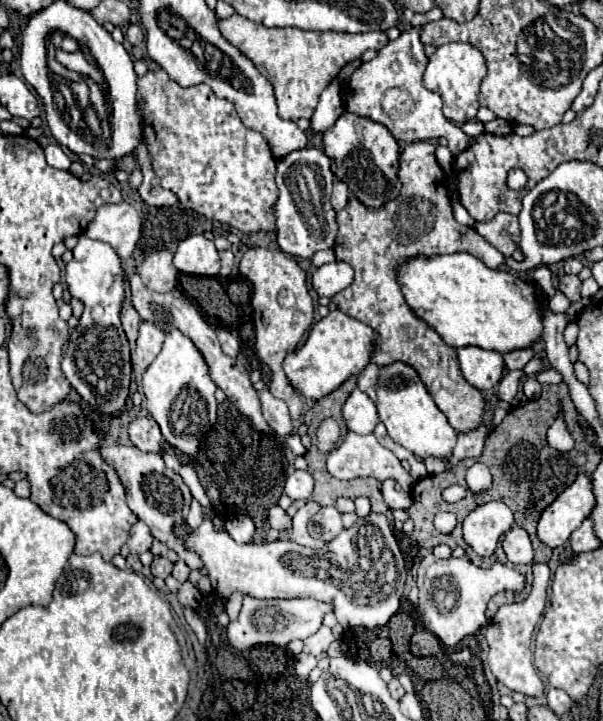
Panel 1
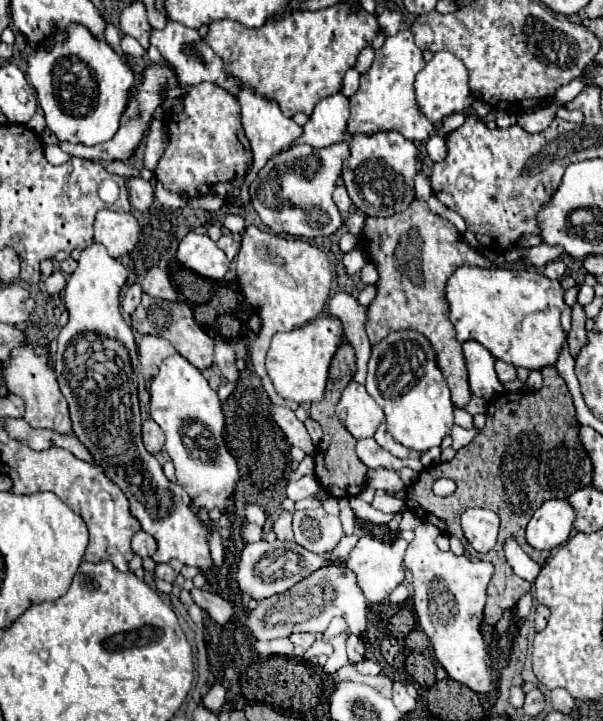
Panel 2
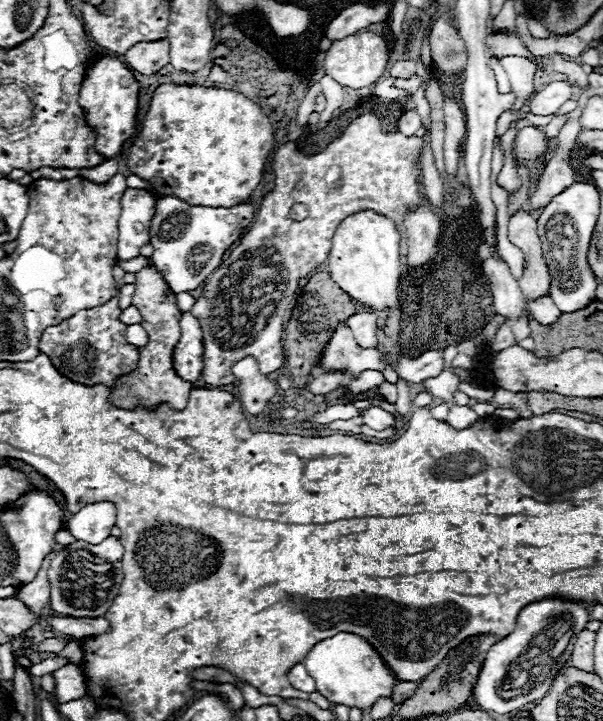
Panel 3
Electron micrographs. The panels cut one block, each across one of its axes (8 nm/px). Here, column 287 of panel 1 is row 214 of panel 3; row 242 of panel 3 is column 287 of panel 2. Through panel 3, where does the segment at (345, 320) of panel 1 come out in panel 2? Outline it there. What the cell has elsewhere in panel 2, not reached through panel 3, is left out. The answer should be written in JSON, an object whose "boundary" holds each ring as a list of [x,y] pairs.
{"boundary":[[[332,316],[316,318],[290,332],[278,332],[272,338],[270,350],[266,354],[266,372],[276,392],[282,398],[294,400],[298,404],[322,400],[328,380],[328,366],[332,362],[332,356],[336,354],[336,348],[340,346],[342,336],[344,336],[344,328],[340,320]]]}

